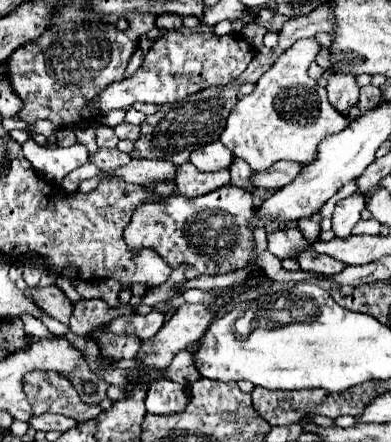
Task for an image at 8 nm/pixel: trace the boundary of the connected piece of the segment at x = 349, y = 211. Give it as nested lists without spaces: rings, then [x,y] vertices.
[[[353,194],[341,202],[337,202],[333,212],[333,232],[335,238],[349,238],[353,226],[361,218],[361,210],[365,208],[365,198],[361,194]]]

